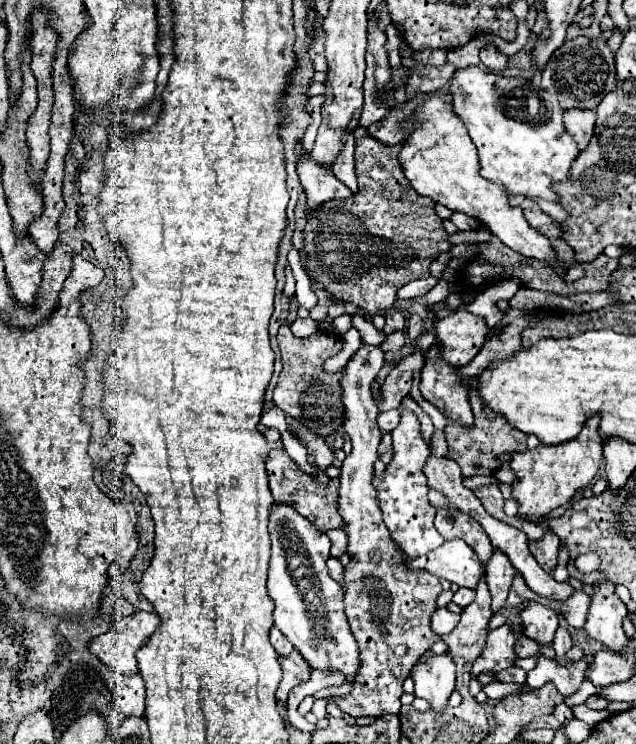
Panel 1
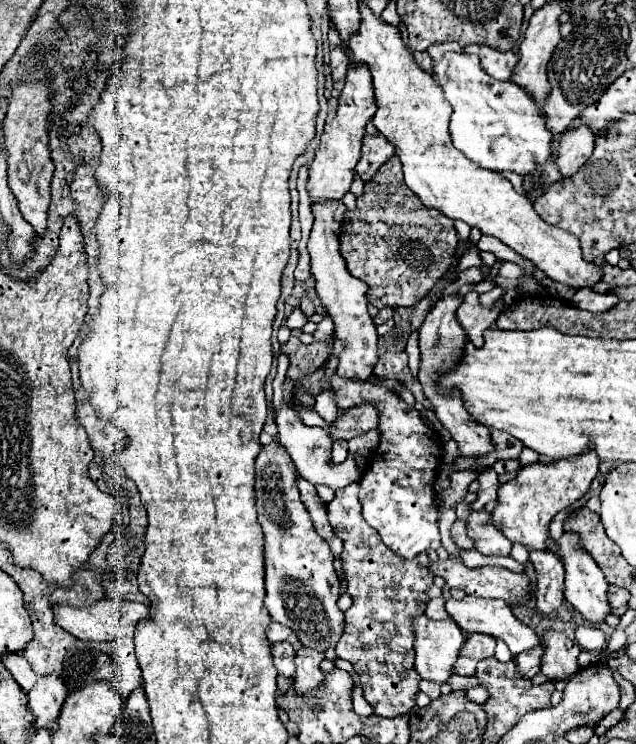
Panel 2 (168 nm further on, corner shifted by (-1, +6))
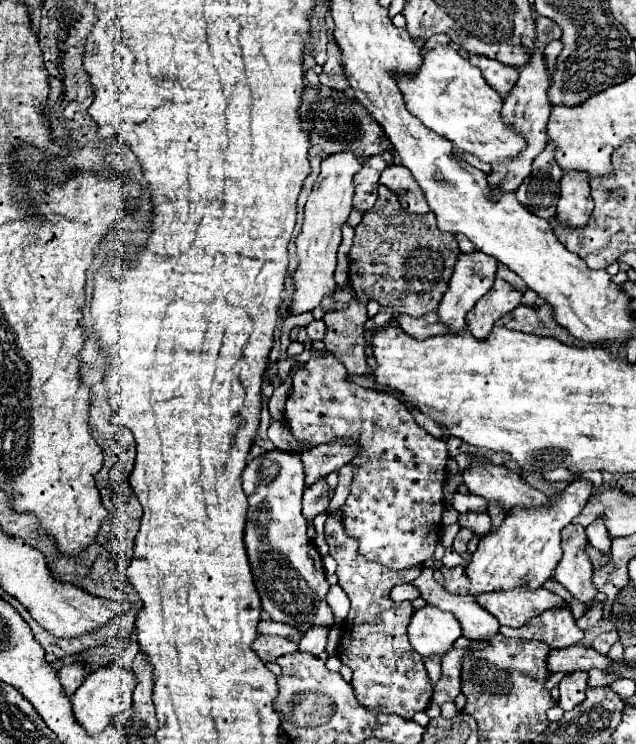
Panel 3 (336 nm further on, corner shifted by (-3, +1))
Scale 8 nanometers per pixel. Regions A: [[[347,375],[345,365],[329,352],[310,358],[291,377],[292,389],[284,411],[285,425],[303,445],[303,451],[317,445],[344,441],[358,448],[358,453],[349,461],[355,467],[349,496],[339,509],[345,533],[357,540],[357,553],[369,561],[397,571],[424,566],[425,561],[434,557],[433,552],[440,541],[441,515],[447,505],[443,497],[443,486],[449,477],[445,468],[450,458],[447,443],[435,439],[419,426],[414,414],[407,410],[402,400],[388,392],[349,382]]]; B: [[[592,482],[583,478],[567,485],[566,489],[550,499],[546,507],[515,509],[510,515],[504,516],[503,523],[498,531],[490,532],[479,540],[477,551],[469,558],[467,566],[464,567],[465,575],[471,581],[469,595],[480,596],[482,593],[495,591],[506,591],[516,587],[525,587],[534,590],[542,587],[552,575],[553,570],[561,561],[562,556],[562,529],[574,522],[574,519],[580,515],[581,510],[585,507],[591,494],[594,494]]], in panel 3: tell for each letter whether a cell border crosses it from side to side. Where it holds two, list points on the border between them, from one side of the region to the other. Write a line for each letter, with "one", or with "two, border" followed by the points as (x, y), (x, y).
A: one
B: one

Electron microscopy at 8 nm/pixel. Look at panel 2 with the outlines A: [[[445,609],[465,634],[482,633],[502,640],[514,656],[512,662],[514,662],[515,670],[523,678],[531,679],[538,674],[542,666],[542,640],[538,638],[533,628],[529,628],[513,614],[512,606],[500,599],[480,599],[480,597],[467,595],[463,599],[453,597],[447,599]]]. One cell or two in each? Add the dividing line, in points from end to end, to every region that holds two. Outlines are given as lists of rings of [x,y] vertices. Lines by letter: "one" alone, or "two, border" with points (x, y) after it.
A: two, border (541, 645), (536, 645), (514, 656)

